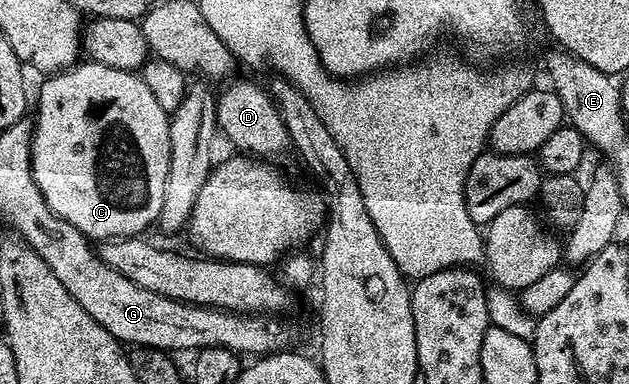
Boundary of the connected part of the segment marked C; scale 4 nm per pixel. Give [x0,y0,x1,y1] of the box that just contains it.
[32,61,170,240]

